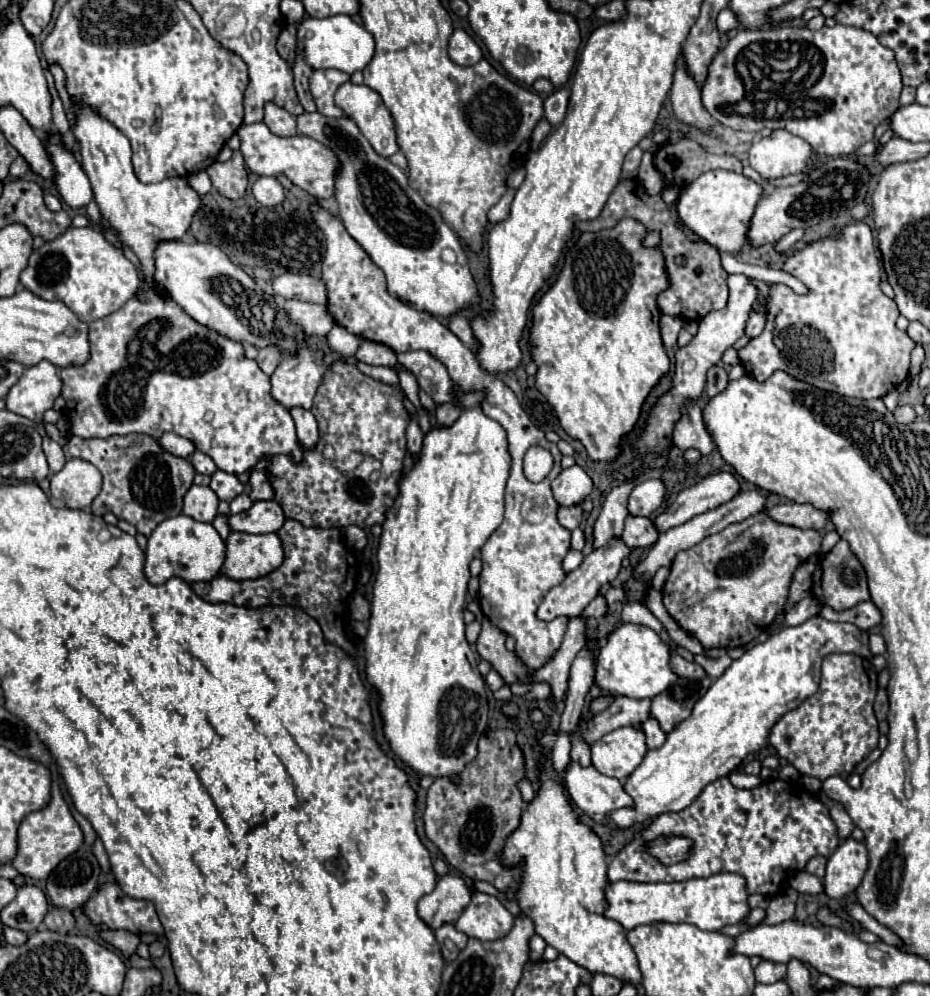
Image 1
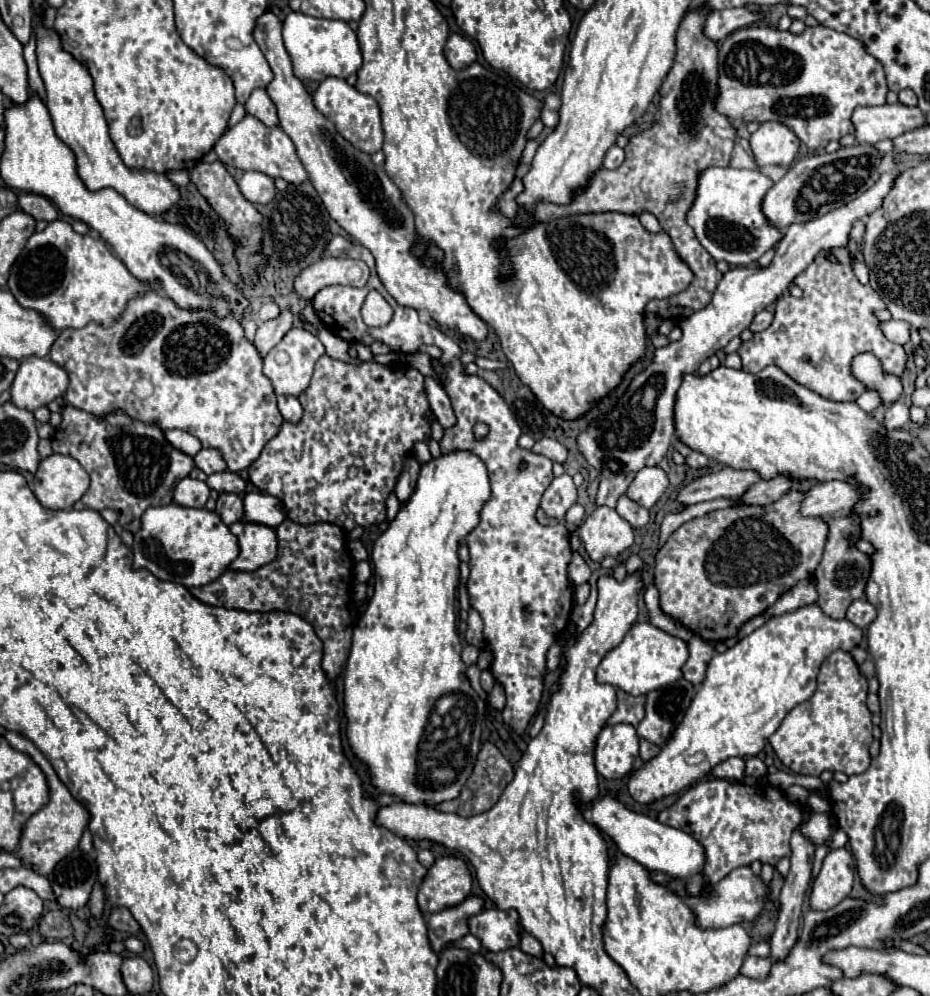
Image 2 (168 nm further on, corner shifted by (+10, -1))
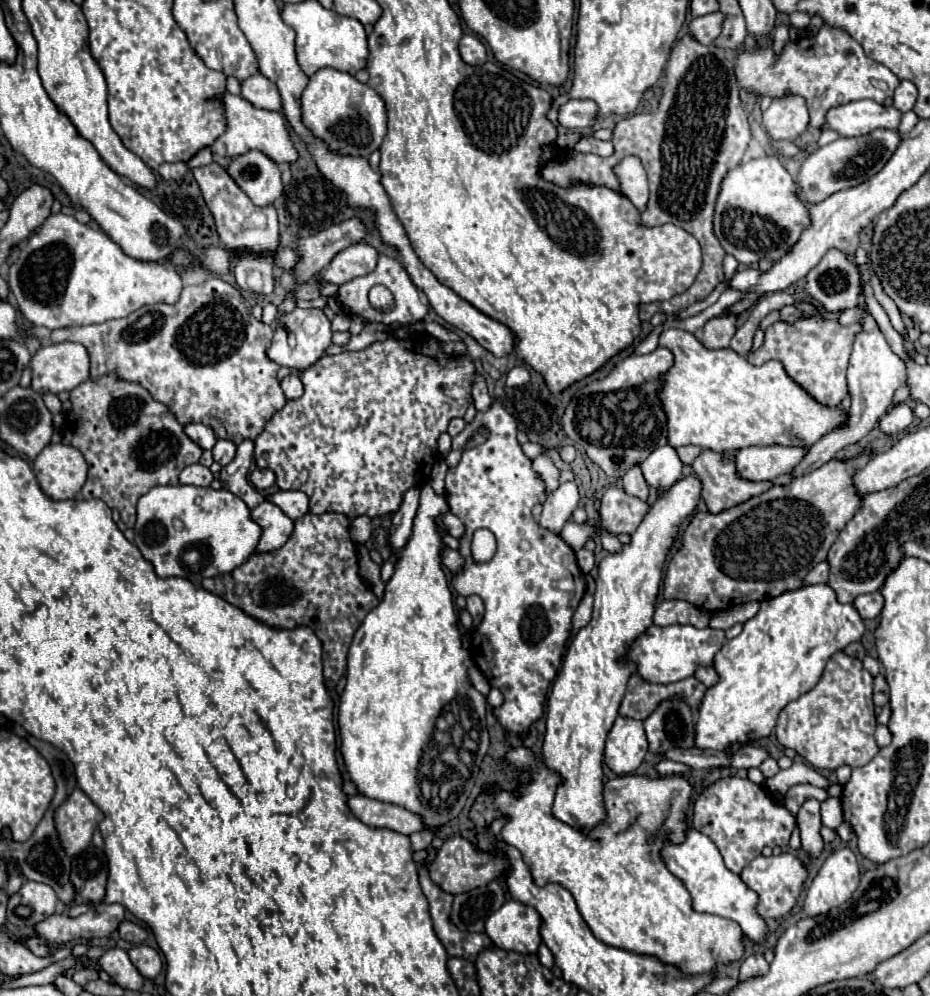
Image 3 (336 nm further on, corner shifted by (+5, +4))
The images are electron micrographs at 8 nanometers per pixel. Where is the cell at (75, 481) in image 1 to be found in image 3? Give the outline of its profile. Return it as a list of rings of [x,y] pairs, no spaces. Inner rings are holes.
[[[48,444],[34,460],[40,488],[52,500],[70,500],[88,478],[84,456],[66,444]]]

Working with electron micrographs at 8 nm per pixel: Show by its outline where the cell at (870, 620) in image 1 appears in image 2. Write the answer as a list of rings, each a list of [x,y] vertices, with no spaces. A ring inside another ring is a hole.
[[[857,599],[847,609],[847,619],[861,629],[865,629],[875,617],[877,617],[877,609],[867,599]]]

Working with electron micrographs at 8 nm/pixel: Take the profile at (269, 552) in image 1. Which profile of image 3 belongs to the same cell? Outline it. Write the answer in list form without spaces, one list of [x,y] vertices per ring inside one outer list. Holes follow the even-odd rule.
[[[266,500],[252,510],[252,520],[258,522],[258,526],[262,528],[262,536],[256,546],[258,554],[272,552],[272,550],[278,550],[280,546],[284,546],[294,528],[294,520],[284,516],[284,512],[278,506],[274,506]]]

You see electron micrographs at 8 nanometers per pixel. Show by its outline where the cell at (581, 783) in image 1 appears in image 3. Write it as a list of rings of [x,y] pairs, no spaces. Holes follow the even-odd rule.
[[[686,828],[686,838],[680,844],[674,844],[670,840],[664,840],[662,846],[662,860],[666,864],[666,868],[684,882],[684,886],[688,888],[690,896],[692,896],[692,906],[696,912],[708,912],[708,914],[718,914],[724,918],[730,918],[734,922],[740,924],[742,932],[746,938],[754,940],[754,942],[762,942],[766,936],[766,924],[764,920],[756,914],[756,904],[758,904],[758,896],[756,892],[752,892],[738,874],[730,872],[724,862],[722,856],[716,848],[716,844],[704,836],[702,832],[694,830],[694,828]]]

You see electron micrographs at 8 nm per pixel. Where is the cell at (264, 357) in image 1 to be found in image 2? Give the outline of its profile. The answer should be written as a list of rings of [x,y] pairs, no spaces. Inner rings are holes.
[[[289,307],[281,309],[279,317],[265,321],[255,335],[255,345],[259,347],[259,353],[267,355],[267,351],[271,351],[271,347],[275,347],[283,339],[283,335],[293,327],[293,323],[295,323],[295,315],[291,313]]]

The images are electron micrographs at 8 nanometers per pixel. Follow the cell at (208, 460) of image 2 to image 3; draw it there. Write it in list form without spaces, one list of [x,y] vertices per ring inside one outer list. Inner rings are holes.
[[[218,440],[216,446],[212,448],[212,454],[214,454],[214,462],[218,462],[220,466],[226,466],[236,456],[236,446],[228,440]]]

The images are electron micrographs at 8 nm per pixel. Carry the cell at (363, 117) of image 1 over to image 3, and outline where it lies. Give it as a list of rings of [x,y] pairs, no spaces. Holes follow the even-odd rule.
[[[322,68],[310,76],[310,82],[302,94],[302,120],[316,138],[322,138],[330,146],[330,150],[366,158],[380,148],[388,126],[382,96],[368,84],[358,82],[352,74],[334,68]],[[338,124],[344,124],[344,130],[334,130]]]

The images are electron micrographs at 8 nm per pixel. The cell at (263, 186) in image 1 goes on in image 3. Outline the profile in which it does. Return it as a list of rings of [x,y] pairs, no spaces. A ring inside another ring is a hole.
[[[258,150],[236,156],[226,170],[256,206],[272,204],[282,194],[278,164]]]

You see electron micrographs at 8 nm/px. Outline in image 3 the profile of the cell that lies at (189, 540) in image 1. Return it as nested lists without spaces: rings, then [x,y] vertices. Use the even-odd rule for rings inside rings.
[[[156,486],[148,494],[138,500],[138,520],[134,526],[134,544],[140,548],[142,556],[154,566],[160,578],[180,576],[188,578],[194,584],[200,584],[202,578],[218,576],[232,572],[240,566],[256,548],[260,538],[260,526],[250,520],[250,510],[246,504],[228,490],[212,490],[212,488],[198,488],[198,486]],[[180,516],[184,522],[182,530],[174,530],[172,518]],[[188,554],[194,554],[194,562],[188,562]]]

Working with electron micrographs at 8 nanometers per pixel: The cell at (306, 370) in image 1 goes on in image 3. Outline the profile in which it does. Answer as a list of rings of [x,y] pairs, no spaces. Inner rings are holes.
[[[296,308],[286,316],[280,316],[274,324],[274,340],[268,348],[268,358],[278,366],[290,370],[308,370],[316,360],[324,356],[324,352],[332,346],[332,330],[322,310],[302,310]]]

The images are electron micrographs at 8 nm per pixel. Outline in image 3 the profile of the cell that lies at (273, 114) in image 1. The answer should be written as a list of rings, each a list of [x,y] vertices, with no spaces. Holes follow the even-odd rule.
[[[254,74],[242,82],[242,96],[256,108],[282,112],[282,100],[276,84],[262,74]]]

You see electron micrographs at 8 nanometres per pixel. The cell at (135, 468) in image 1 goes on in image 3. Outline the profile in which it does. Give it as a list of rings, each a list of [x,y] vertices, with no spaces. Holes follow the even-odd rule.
[[[112,374],[102,376],[100,380],[86,380],[70,392],[70,402],[72,410],[66,416],[62,442],[78,448],[90,466],[88,480],[82,486],[80,496],[84,500],[100,498],[110,508],[118,508],[122,522],[128,528],[134,528],[136,524],[136,502],[140,496],[144,496],[154,486],[176,486],[180,470],[196,464],[202,456],[202,448],[184,434],[182,424],[176,422],[172,412],[164,404],[152,400],[150,392],[144,390],[140,384],[116,380]]]

